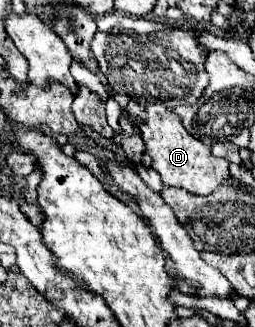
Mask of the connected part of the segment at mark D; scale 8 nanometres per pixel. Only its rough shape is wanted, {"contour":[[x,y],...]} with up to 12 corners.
{"contour":[[147,107],[139,127],[165,187],[211,195],[229,161],[191,137],[179,115]]}

